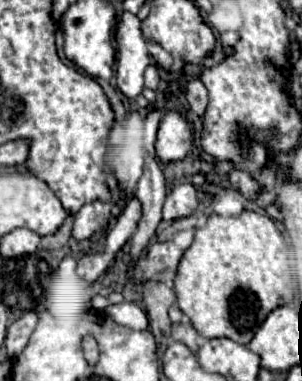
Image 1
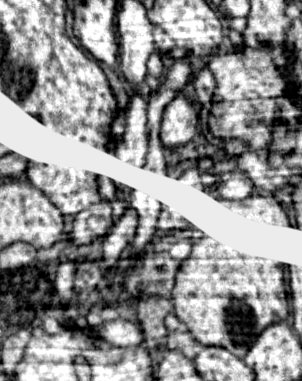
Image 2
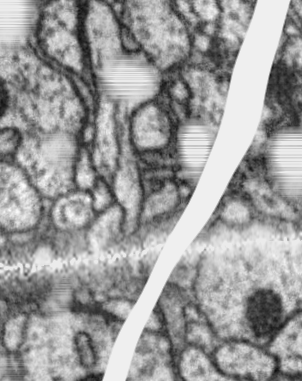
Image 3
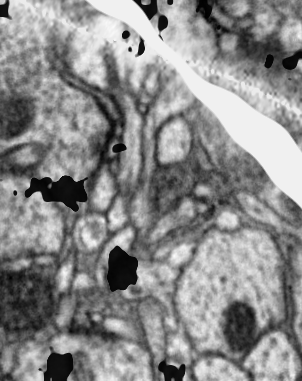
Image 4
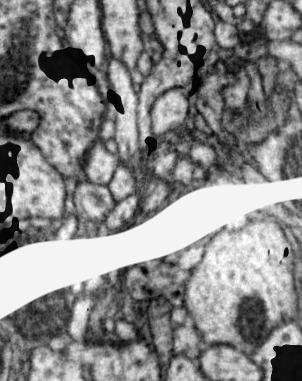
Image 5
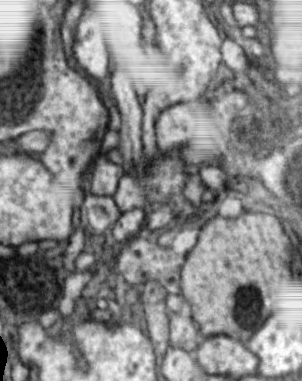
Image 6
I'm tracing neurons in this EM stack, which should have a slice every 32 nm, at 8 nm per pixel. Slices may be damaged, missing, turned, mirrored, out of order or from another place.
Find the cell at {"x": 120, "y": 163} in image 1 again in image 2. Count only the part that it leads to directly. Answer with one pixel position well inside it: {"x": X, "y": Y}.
{"x": 131, "y": 153}

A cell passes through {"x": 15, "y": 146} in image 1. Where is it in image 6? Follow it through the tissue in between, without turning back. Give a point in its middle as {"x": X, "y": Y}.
{"x": 36, "y": 142}

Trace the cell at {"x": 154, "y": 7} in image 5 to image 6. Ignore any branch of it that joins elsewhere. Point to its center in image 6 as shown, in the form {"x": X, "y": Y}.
{"x": 191, "y": 46}

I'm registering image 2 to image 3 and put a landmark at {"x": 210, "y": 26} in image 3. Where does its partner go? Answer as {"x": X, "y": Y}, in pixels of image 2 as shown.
{"x": 243, "y": 20}

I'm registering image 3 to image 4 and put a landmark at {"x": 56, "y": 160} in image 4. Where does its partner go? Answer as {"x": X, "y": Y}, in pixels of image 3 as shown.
{"x": 37, "y": 145}

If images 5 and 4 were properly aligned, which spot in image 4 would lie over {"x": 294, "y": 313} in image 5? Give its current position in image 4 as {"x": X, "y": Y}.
{"x": 283, "y": 321}

